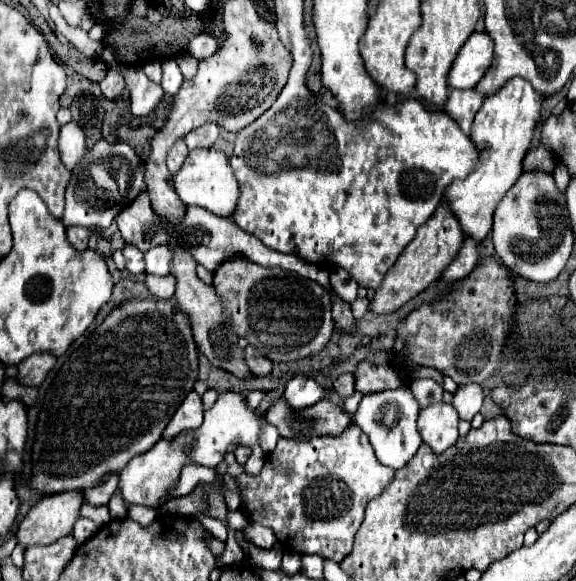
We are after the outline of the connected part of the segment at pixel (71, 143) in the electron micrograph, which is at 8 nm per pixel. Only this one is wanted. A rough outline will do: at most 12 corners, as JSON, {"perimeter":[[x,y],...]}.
{"perimeter":[[76,122],[60,128],[58,150],[72,170],[86,152],[86,136]]}

